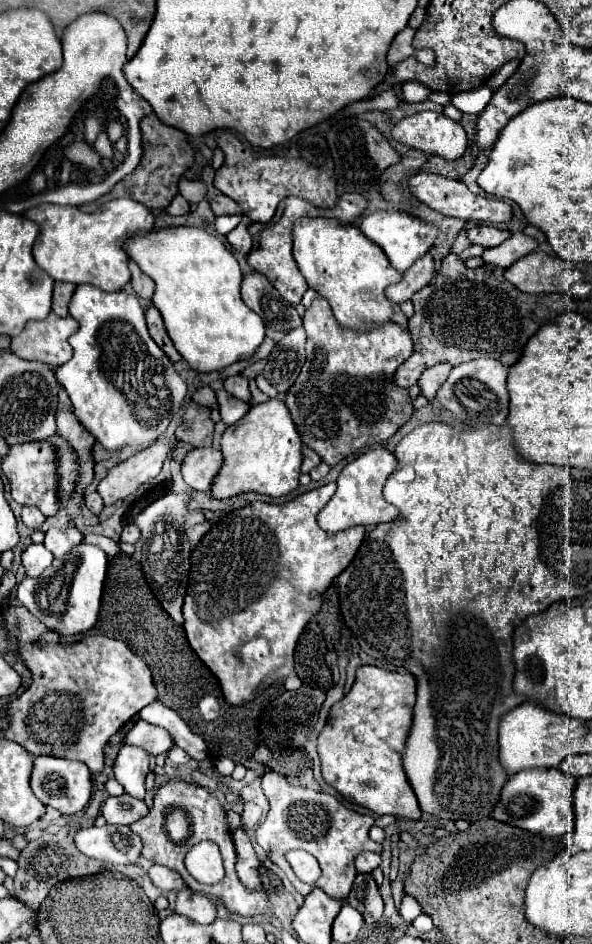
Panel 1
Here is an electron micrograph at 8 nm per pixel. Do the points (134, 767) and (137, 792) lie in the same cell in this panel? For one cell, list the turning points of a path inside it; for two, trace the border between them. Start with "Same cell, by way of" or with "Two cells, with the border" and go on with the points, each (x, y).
Same cell, by way of (132, 779)

